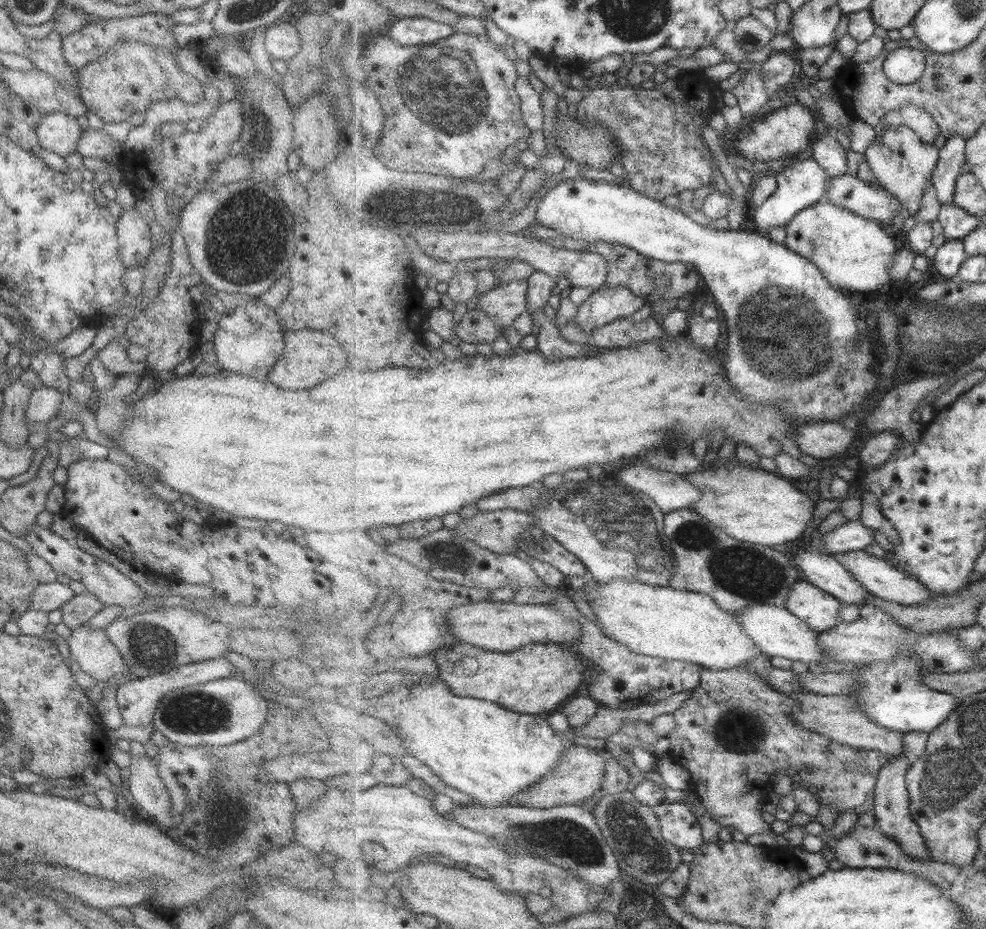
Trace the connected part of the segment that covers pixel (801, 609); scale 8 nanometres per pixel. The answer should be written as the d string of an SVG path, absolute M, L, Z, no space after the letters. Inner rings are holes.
M806 580L799 581L794 587L787 600L787 609L813 630L822 633L843 622L839 617L839 608L843 603L835 596Z

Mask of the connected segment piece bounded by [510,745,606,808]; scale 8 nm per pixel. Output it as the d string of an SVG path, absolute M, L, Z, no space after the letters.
M573 745L561 755L559 764L553 772L547 774L539 782L534 782L526 791L516 794L510 800L510 804L531 808L583 806L586 800L601 788L605 780L606 764L602 757L602 749Z

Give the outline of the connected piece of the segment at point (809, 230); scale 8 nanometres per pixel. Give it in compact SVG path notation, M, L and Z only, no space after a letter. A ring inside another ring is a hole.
M823 201L799 212L787 227L785 245L797 254L802 254L813 261L836 289L851 288L855 292L857 290L865 292L865 290L877 290L889 282L888 270L892 267L890 264L896 255L897 244L895 244L894 232L888 232L880 223L863 218L848 208Z

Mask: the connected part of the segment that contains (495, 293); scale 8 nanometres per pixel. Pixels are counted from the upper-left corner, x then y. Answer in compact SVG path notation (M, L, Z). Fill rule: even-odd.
M513 279L508 283L498 285L490 292L479 295L479 310L498 318L504 326L509 326L528 310L528 290L530 282L527 279Z

